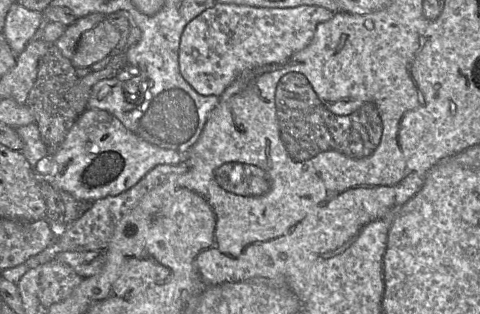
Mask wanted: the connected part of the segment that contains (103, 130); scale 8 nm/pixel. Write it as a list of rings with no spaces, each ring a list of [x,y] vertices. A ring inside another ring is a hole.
[[[89,108],[77,118],[62,144],[52,153],[53,165],[46,178],[58,191],[70,193],[79,202],[121,194],[157,165],[178,164],[184,160],[178,151],[143,140],[107,111]]]

